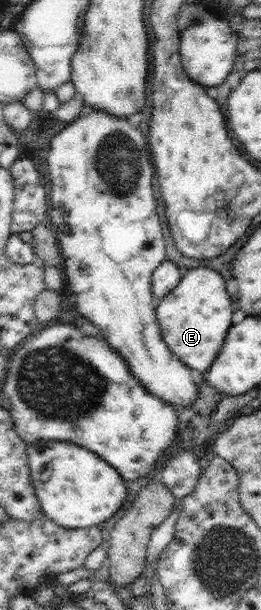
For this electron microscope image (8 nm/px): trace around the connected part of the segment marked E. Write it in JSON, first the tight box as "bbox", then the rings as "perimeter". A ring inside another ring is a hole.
{"bbox":[156,266,234,372],"perimeter":[[[200,266],[184,272],[175,286],[157,303],[156,317],[168,349],[190,369],[207,372],[216,360],[234,314],[226,292],[226,280],[212,268]]]}

